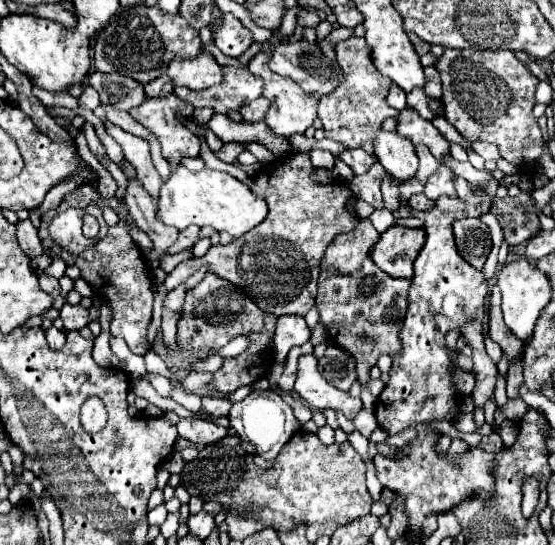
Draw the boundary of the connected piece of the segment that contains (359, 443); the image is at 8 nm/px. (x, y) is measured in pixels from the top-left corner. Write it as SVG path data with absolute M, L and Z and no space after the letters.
M354 431L347 436L349 443L360 453L366 464L372 463L368 455L369 440L363 437L358 431Z

